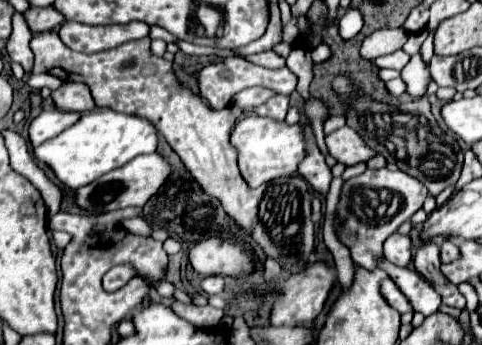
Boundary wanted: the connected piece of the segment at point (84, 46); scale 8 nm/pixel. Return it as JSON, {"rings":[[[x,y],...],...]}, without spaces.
{"rings":[[[64,21],[60,25],[60,39],[66,47],[82,53],[96,53],[104,49],[112,49],[116,45],[122,45],[124,41],[142,39],[150,31],[144,21],[130,21],[126,25],[82,25],[76,21]]]}

